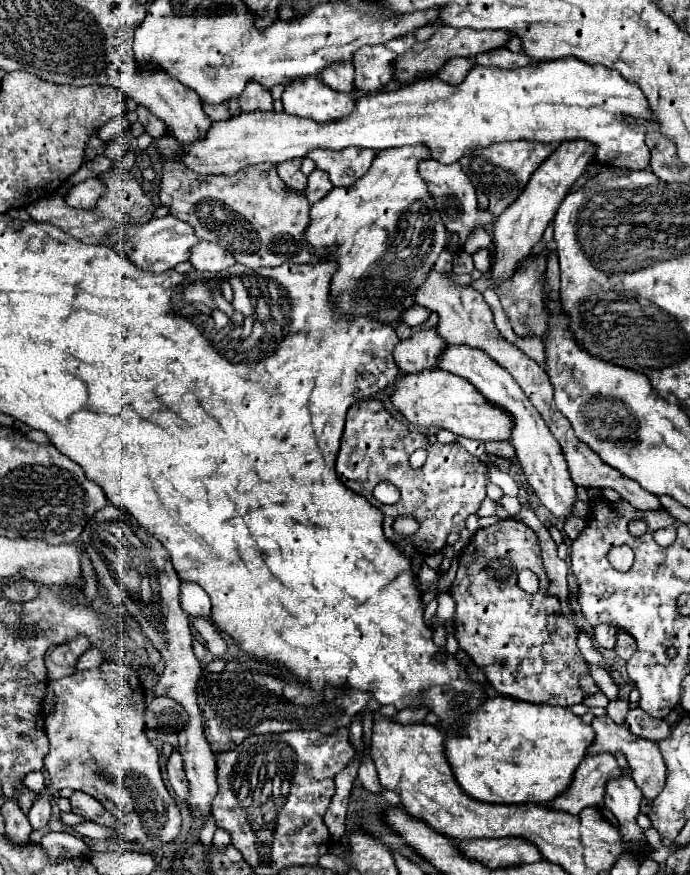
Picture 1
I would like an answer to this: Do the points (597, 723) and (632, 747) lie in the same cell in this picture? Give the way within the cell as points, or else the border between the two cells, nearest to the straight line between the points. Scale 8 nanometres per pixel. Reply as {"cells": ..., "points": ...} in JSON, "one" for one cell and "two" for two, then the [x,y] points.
{"cells":"one","points":[[631,749]]}

